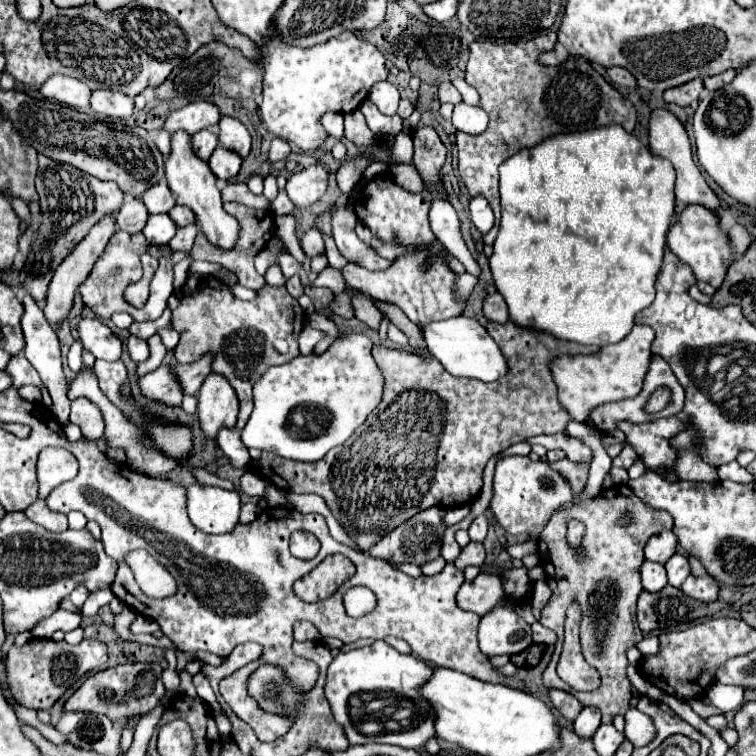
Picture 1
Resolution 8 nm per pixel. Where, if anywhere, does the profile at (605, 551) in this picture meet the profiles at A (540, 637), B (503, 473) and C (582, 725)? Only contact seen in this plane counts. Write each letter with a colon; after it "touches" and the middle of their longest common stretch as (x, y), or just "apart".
A: touches (549, 630)
B: touches (546, 522)
C: touches (597, 710)

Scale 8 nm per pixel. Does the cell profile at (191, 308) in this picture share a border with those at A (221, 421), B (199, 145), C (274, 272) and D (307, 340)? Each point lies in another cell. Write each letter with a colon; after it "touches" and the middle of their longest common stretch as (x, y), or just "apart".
A: touches (234, 393)
B: apart
C: touches (275, 286)
D: touches (298, 338)

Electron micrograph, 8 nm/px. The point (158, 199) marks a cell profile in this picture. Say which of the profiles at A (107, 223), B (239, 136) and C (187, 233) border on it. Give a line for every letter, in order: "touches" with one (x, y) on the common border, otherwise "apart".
A: apart
B: apart
C: apart

